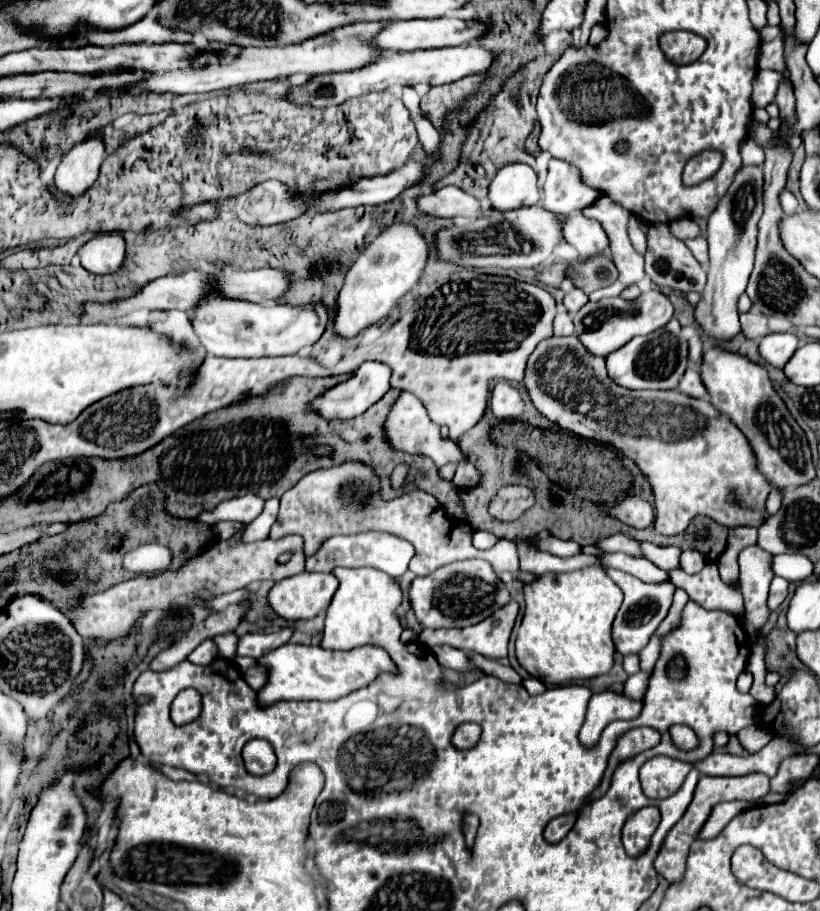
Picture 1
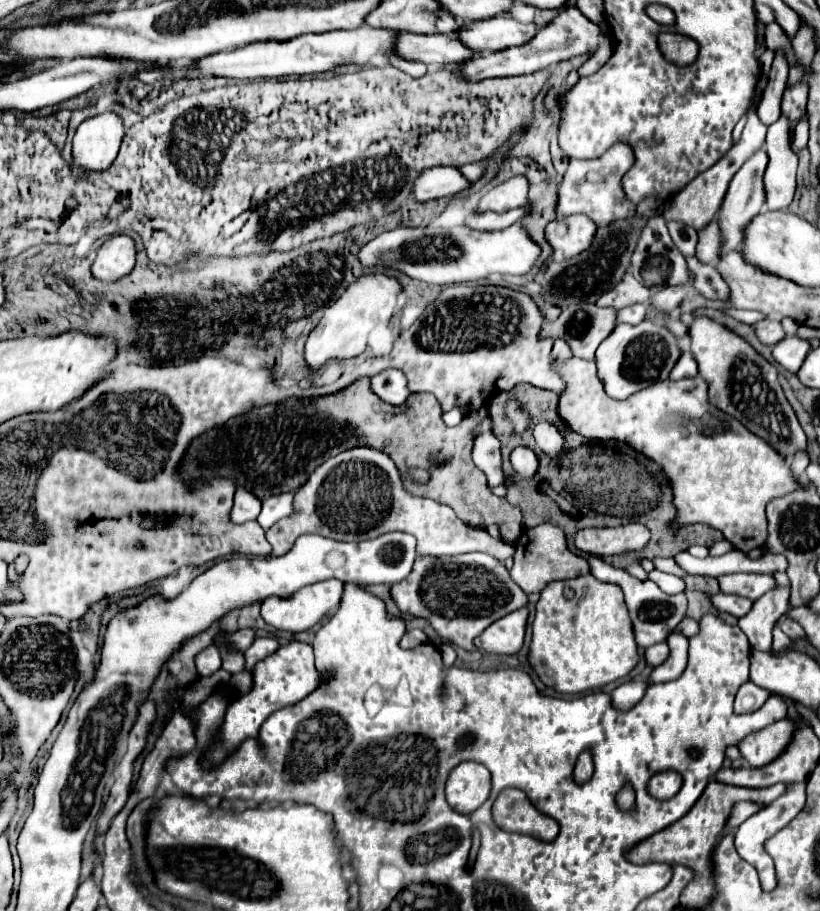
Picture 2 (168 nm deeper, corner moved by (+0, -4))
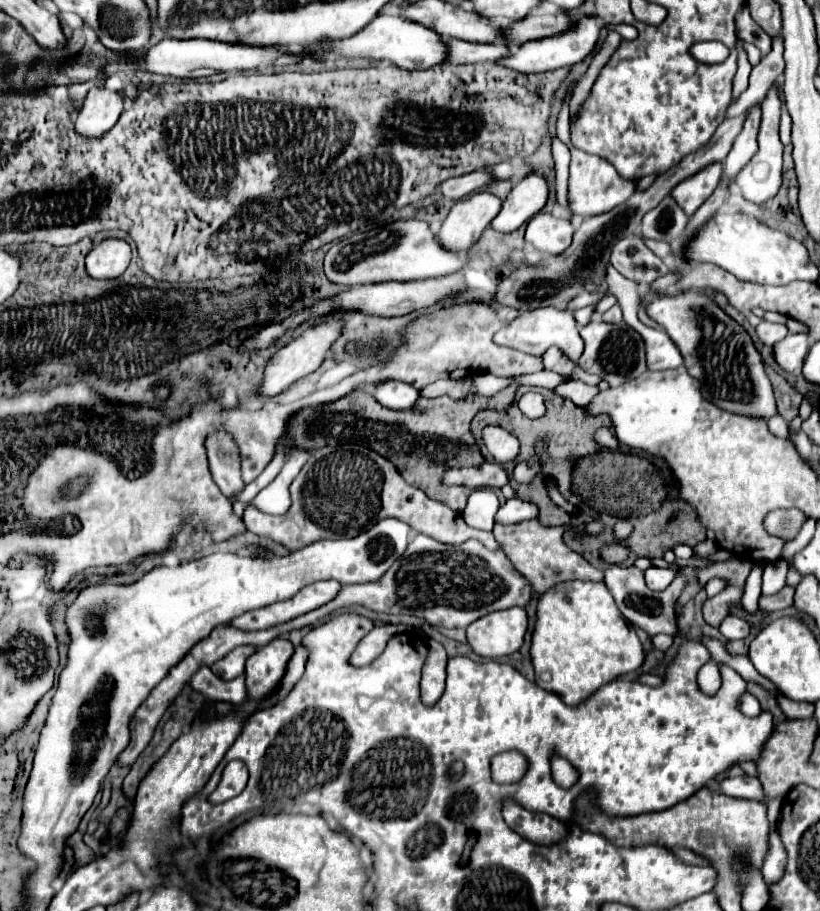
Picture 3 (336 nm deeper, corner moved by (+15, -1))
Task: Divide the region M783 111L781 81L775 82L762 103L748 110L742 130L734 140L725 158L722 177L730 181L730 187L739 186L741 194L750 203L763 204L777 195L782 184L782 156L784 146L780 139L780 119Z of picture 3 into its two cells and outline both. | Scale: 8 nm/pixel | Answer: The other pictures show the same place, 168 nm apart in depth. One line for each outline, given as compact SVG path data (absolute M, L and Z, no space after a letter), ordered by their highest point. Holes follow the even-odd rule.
M781 81L775 82L767 96L760 103L762 110L760 128L758 129L758 149L753 158L737 174L735 184L739 186L741 194L750 203L763 204L777 195L782 184L782 156L784 146L780 139L780 119L783 111L783 94L781 94Z
M760 103L753 105L748 110L742 130L734 140L729 154L725 158L722 169L722 177L730 181L730 187L734 187L737 174L753 158L758 149L758 129L760 128L762 110Z

